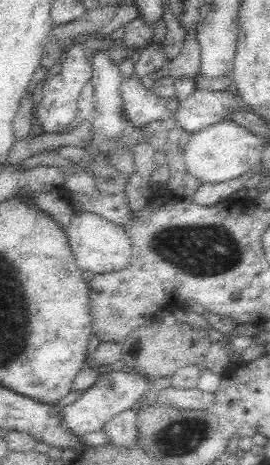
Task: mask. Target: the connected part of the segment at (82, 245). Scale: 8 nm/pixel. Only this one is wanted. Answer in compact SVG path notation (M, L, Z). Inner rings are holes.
M79 211L71 216L66 231L70 250L81 271L93 272L95 275L111 273L126 268L132 262L133 244L121 224L110 222L92 212Z

